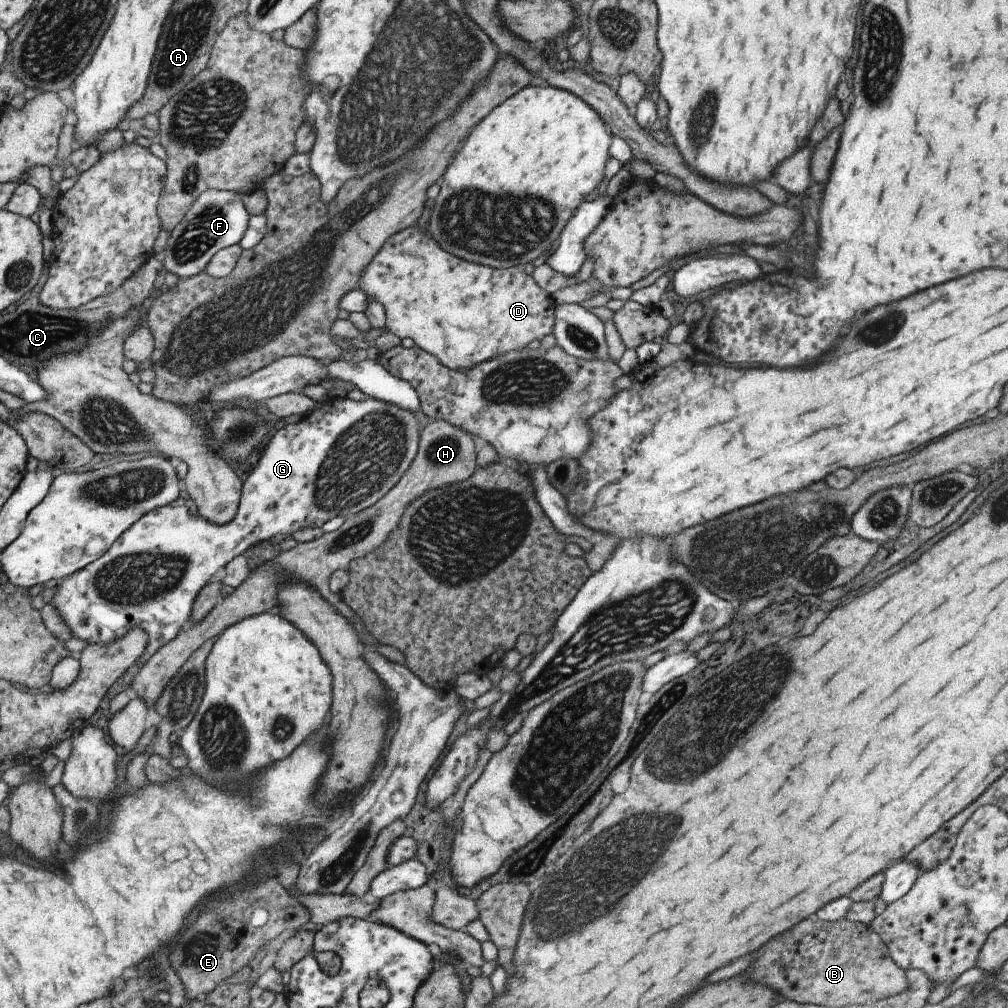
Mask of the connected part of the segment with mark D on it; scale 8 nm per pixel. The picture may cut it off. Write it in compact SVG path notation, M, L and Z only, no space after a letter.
M418 223L413 226L404 228L403 230L393 233L381 245L377 254L360 270L359 278L356 286L359 287L368 299L374 298L381 306L385 315L384 328L401 338L411 338L415 347L423 349L425 352L432 354L438 358L447 368L453 370L470 369L477 363L483 362L488 358L494 357L496 354L503 354L507 351L520 351L524 349L529 342L533 340L541 340L543 336L552 332L554 325L554 308L557 306L551 295L545 293L543 289L537 286L531 275L523 273L521 267L507 267L504 269L494 269L485 265L475 264L462 258L456 257L454 254L443 250L443 247L435 242L424 230L423 224Z

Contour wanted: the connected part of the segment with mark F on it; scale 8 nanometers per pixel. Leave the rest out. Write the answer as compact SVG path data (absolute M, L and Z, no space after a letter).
M207 189L199 194L169 232L160 257L162 268L178 279L189 280L203 272L218 250L238 244L250 217L243 208L240 196L235 191L225 189Z

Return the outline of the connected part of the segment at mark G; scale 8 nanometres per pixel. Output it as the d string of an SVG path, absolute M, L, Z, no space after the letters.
M331 396L328 401L321 403L322 405L315 407L309 414L301 417L296 423L285 423L278 429L275 434L266 443L263 453L255 467L249 472L245 481L242 482L240 497L236 515L224 525L216 525L207 522L204 518L194 514L193 511L187 510L183 505L169 506L165 505L158 509L146 512L137 522L134 522L127 530L124 530L119 538L113 541L113 544L104 551L104 553L96 558L93 562L87 563L81 570L62 578L57 582L55 587L59 587L57 593L50 603L58 610L60 617L64 623L70 628L72 636L87 640L87 645L91 643L110 643L125 634L131 627L140 626L148 634L147 646L142 654L140 661L142 664L156 651L160 646L169 642L177 636L181 628L185 628L189 622L191 607L196 594L203 588L207 580L221 568L225 566L232 558L241 555L248 547L253 546L256 542L265 541L271 536L291 536L294 532L304 528L322 527L324 522L336 516L350 517L352 514L358 513L360 510L375 504L387 491L401 478L401 475L407 470L409 464L413 460L414 454L418 447L417 422L413 418L413 413L401 410L393 405L388 405L383 401L376 401L372 398L365 398L363 401L355 401L346 396Z

